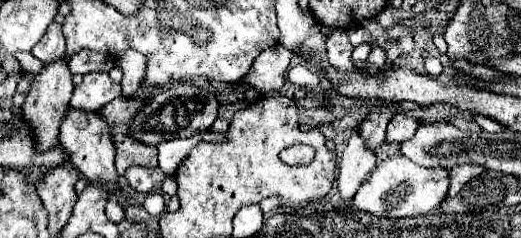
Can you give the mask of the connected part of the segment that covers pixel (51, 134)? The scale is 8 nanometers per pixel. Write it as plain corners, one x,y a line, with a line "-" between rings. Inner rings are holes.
58,59
52,63
46,63
32,79
30,83
30,91
26,95
26,101
22,105
24,111
24,119
30,123
30,127
34,129
36,135
36,149
40,151
48,151
50,147
54,147
58,143
58,127
62,117
66,115
66,107
70,103
70,95
72,95
72,73
68,69
68,61
66,59

